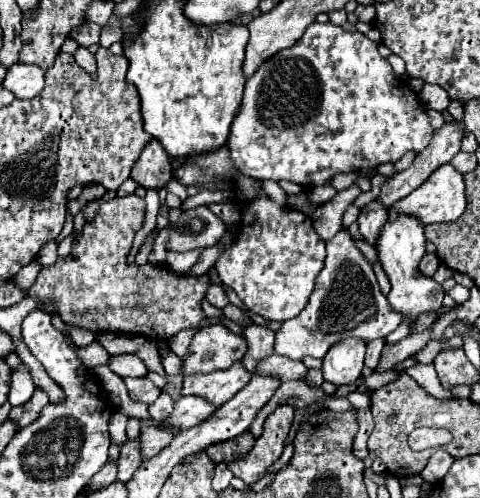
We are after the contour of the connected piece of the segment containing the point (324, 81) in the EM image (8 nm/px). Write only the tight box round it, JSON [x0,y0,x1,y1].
[178,22,432,190]

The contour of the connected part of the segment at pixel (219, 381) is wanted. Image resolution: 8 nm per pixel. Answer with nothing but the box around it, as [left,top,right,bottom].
[182,360,252,406]

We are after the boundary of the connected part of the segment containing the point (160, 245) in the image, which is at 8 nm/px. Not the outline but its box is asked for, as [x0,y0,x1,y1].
[148,224,172,264]

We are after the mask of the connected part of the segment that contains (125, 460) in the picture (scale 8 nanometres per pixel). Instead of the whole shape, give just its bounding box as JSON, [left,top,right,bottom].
[118,438,142,482]

